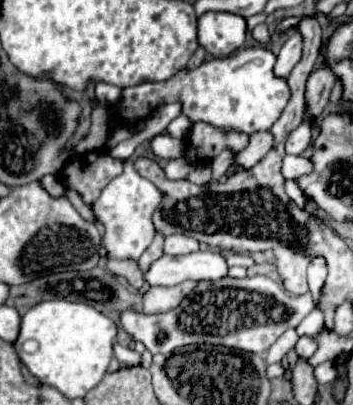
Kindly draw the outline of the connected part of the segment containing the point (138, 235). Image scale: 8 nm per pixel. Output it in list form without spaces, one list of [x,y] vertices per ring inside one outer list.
[[[132,159],[124,161],[122,175],[112,179],[104,187],[98,201],[94,203],[94,213],[104,225],[104,247],[110,257],[138,259],[146,251],[146,247],[152,243],[156,235],[152,225],[152,213],[158,203],[160,203],[160,191],[148,179],[136,173],[136,169],[132,167]]]

